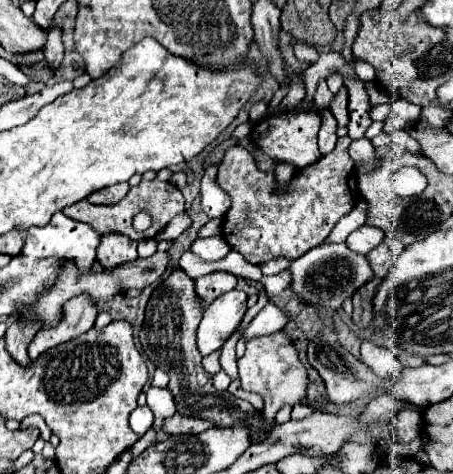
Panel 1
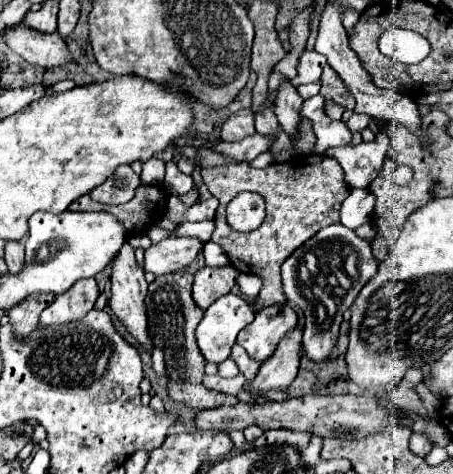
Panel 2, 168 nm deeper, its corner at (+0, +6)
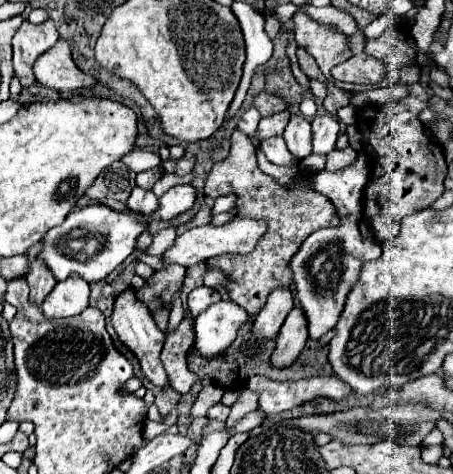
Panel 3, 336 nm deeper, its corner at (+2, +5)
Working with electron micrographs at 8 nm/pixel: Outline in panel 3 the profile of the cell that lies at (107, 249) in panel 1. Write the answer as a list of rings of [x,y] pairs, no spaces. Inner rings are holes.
[[[128,286],[126,290],[122,290],[116,300],[114,300],[114,310],[112,310],[112,326],[118,334],[118,338],[136,354],[136,358],[140,360],[142,372],[144,376],[154,384],[154,386],[168,386],[168,378],[166,372],[162,368],[160,362],[160,350],[164,346],[164,332],[156,328],[156,322],[150,314],[150,310],[146,306],[142,306],[142,302],[136,298],[136,292],[132,286]]]

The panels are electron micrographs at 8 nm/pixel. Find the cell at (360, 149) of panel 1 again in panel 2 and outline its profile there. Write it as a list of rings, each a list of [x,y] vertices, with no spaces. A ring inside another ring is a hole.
[[[314,95],[312,99],[306,99],[302,105],[302,117],[306,117],[312,123],[314,135],[316,135],[316,143],[312,153],[316,155],[324,155],[326,149],[330,147],[340,147],[340,145],[348,145],[350,143],[350,129],[346,127],[344,121],[332,121],[324,111],[324,97],[322,95]]]

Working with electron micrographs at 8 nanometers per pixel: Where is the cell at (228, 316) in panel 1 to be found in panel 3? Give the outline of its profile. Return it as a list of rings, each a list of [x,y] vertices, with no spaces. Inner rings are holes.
[[[220,300],[194,320],[194,348],[206,360],[218,358],[230,348],[238,336],[238,330],[246,322],[250,322],[250,316],[242,310],[242,306],[230,300]]]

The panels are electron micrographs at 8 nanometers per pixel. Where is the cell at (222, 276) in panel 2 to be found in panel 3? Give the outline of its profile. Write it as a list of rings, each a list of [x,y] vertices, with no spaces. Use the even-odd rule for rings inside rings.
[[[198,286],[188,294],[188,306],[190,306],[190,312],[194,318],[218,300],[220,300],[220,292],[214,288],[208,288],[208,286]]]

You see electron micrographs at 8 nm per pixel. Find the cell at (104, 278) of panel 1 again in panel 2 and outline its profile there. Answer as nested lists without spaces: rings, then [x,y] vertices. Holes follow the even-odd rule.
[[[168,237],[154,243],[144,253],[144,269],[154,275],[166,275],[190,265],[198,253],[202,253],[204,243],[196,237]]]

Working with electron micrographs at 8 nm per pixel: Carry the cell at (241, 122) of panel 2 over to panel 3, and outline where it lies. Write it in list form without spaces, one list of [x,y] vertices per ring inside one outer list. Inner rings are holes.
[[[236,128],[230,136],[230,156],[210,170],[204,192],[206,196],[220,198],[234,194],[234,216],[246,216],[264,220],[270,232],[266,232],[260,240],[254,252],[250,254],[222,254],[218,258],[210,258],[206,264],[212,268],[220,268],[230,276],[230,298],[238,302],[250,316],[256,316],[270,296],[270,290],[274,286],[290,286],[292,284],[292,272],[288,268],[290,258],[298,252],[300,244],[316,230],[326,226],[338,226],[338,214],[334,210],[334,204],[320,192],[312,188],[312,180],[308,174],[304,174],[298,182],[292,186],[280,184],[276,178],[264,174],[256,164],[256,148],[250,144],[250,138]]]

